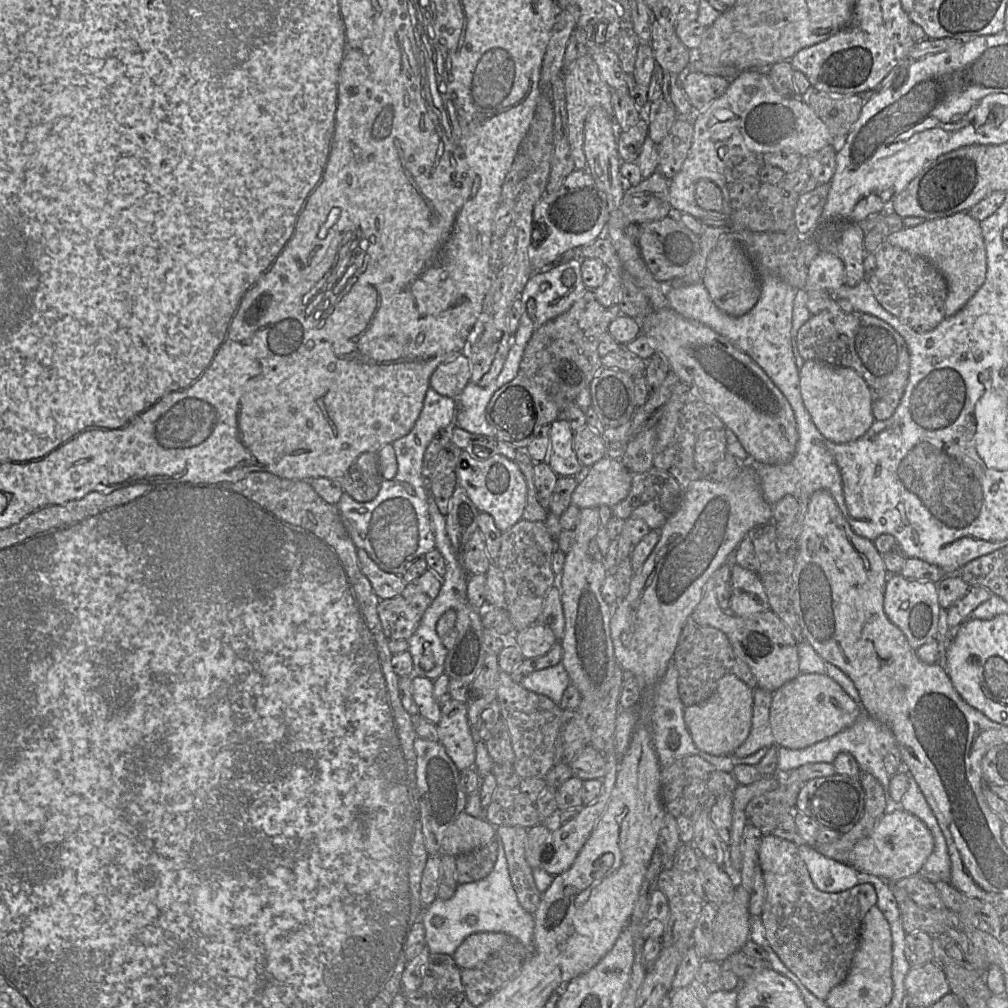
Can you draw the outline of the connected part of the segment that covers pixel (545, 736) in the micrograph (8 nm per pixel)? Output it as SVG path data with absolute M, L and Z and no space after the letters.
M505 672L500 673L497 701L515 753L512 763L515 772L521 778L544 778L556 764L555 743L563 710L550 698L514 682Z

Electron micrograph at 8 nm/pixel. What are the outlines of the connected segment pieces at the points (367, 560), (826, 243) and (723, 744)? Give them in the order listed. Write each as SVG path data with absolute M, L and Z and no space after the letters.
M357 549L357 556L362 573L380 599L393 598L404 590L407 583L401 575L382 570L363 549Z
M830 220L820 222L814 230L814 240L820 252L839 257L845 267L845 285L857 286L865 278L864 232L858 222Z
M733 675L721 678L713 694L704 702L686 706L684 721L696 747L713 756L728 756L747 739L752 723L754 689Z

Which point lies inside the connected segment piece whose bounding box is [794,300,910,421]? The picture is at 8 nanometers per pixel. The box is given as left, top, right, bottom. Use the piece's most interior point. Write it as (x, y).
(875, 350)

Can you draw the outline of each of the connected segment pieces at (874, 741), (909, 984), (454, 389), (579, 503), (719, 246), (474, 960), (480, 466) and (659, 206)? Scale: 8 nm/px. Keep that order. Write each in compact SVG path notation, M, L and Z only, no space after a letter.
M863 712L853 725L831 738L802 749L777 748L777 771L788 773L807 764L832 763L838 754L846 753L853 756L862 770L871 773L886 791L891 776L885 770L884 759L894 747L896 740L891 730Z
M935 962L911 968L906 975L906 993L928 1007L950 993L944 971Z
M460 354L436 368L430 378L430 388L442 396L457 399L470 382L470 377L469 360Z
M606 456L588 468L586 477L578 484L572 494L571 503L579 509L614 507L627 497L633 475L635 474L630 473L618 459Z
M738 232L724 234L710 251L701 282L715 305L729 316L743 316L756 305L761 294L760 277Z
M479 932L468 936L455 950L452 957L460 969L471 969L482 963L496 951L504 951L528 958L531 950L511 935L502 932Z
M463 451L454 470L458 486L464 488L467 496L480 512L493 517L499 530L507 531L522 520L527 502L527 483L514 460L501 454L478 458Z
M658 168L647 179L628 188L620 203L627 224L639 225L669 216L669 184Z

